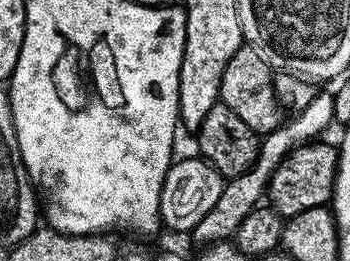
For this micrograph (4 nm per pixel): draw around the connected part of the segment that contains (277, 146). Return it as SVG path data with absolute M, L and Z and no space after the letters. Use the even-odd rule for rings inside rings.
M319 90L314 96L312 105L308 105L308 109L287 118L282 126L265 136L261 140L254 164L225 184L223 193L217 198L216 205L213 205L212 209L204 214L204 217L200 217L199 223L195 225L192 237L198 242L198 245L221 243L233 237L240 221L244 221L244 217L248 217L248 213L252 213L252 209L263 202L270 186L270 178L275 169L286 160L287 155L302 146L303 143L317 140L321 136L318 134L333 123L334 96L329 90L327 92Z

